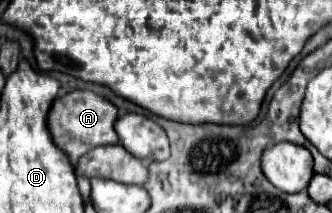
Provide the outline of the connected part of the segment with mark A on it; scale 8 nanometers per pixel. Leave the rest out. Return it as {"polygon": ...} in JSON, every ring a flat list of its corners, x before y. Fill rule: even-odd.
{"polygon":[[73,90,61,98,55,98,49,116,47,116,47,128,49,134,53,134,55,146,67,154,69,162,75,166,77,160,97,148,97,146,107,146,107,144,117,144,117,132,113,128,117,120,117,108,105,100,103,96,89,92,89,90]]}

